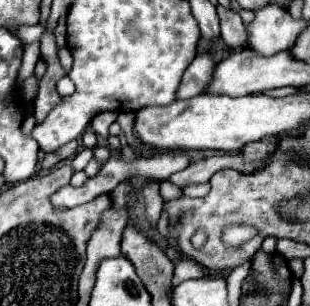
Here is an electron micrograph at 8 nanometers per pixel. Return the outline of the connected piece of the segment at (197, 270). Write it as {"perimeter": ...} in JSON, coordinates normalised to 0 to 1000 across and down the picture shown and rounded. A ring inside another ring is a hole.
{"perimeter":[[[597,850],[597,856],[577,856],[565,869],[565,908],[555,915],[555,935],[577,935],[597,915],[655,908],[655,902],[661,902],[661,889],[655,889],[648,863],[629,863],[623,850]]]}

